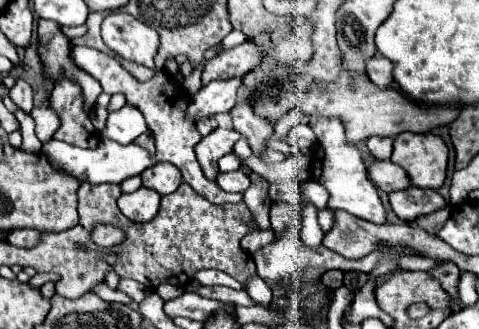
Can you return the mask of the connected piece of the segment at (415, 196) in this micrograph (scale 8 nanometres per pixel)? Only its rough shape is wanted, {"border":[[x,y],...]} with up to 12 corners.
{"border":[[435,189],[395,191],[389,201],[395,215],[415,221],[445,207]]}

